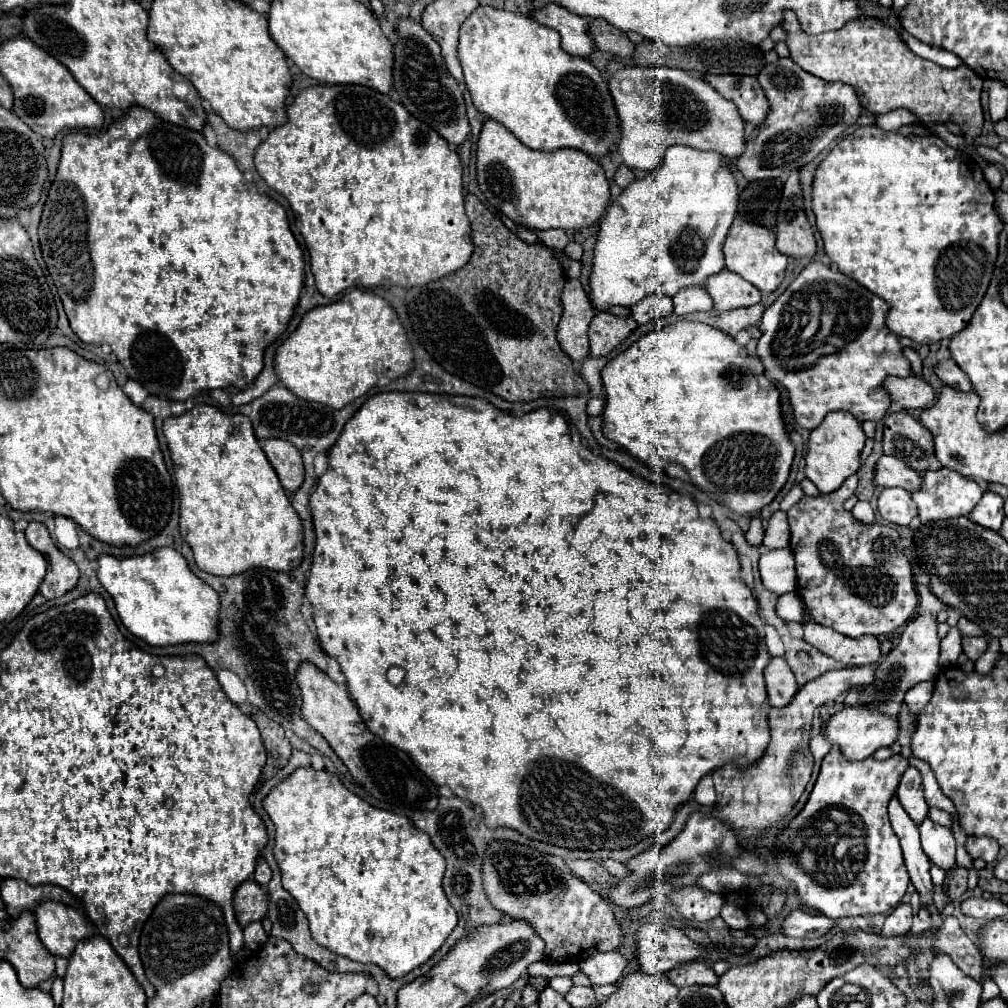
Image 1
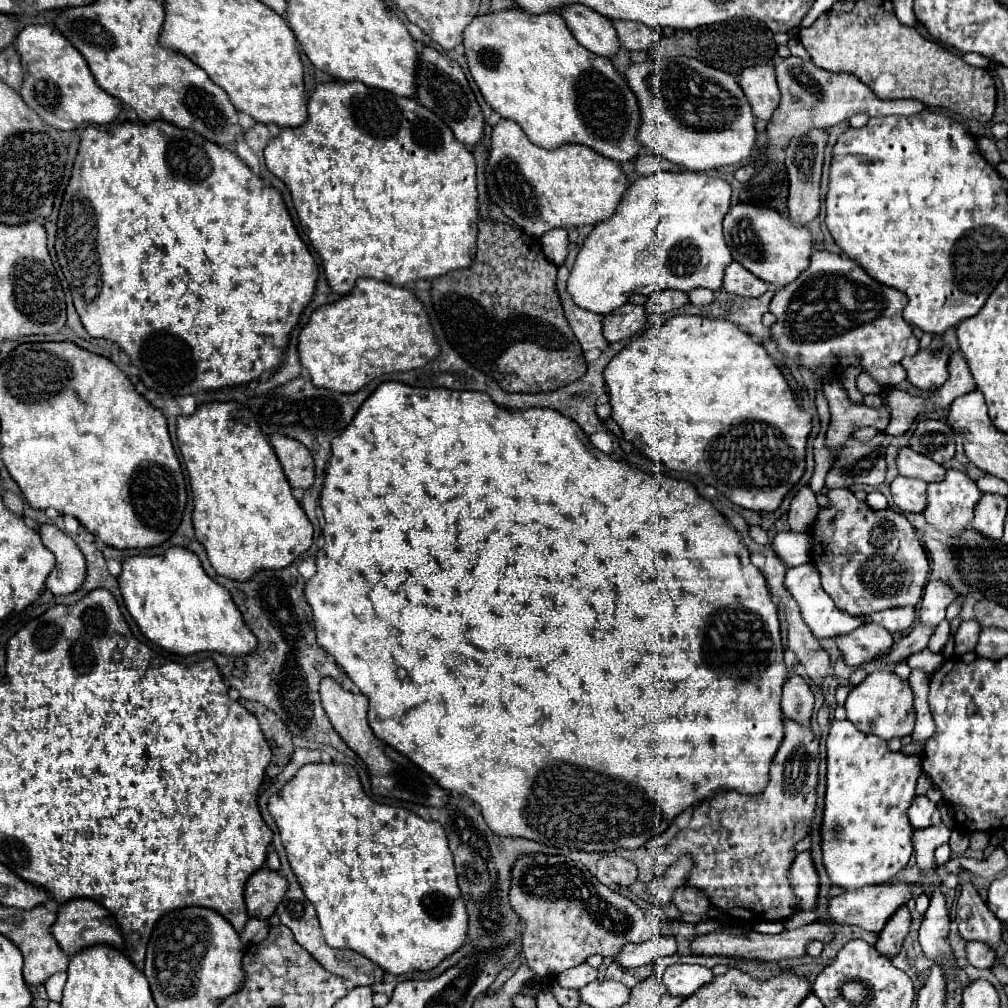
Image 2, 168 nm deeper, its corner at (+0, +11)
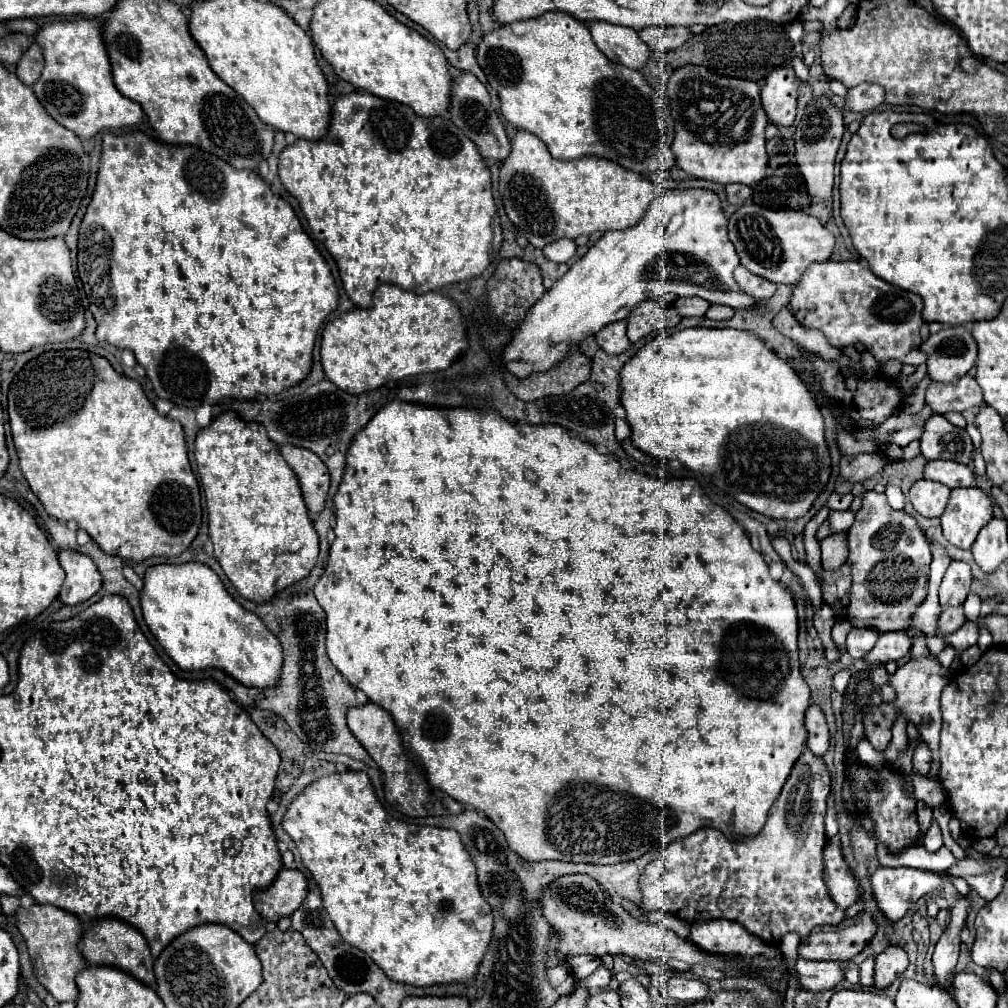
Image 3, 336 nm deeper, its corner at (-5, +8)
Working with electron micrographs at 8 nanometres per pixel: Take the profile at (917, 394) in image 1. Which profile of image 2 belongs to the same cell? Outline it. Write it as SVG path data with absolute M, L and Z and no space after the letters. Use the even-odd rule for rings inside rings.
M935 336L925 350L919 350L913 358L903 358L903 360L901 360L901 364L903 364L905 370L907 370L907 380L909 380L915 388L919 388L921 392L931 392L931 390L939 388L939 386L949 378L947 364L949 364L951 352L953 352L953 350L951 350L949 344L945 342L945 338L943 338L943 336Z

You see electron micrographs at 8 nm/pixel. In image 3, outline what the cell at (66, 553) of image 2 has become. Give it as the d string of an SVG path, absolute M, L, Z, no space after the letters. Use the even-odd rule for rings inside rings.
M64 549L58 553L58 559L66 571L66 579L60 589L60 599L66 605L76 605L90 599L102 587L100 573L88 555L74 549Z

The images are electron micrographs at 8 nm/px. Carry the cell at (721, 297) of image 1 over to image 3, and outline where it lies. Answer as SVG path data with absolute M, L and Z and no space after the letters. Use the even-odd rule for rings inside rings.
M738 265L734 269L734 279L736 279L736 283L740 285L740 289L744 293L748 293L750 297L754 297L758 301L766 301L766 299L770 299L776 293L776 285L774 283L770 283L770 281L766 281L762 277L754 275L754 273L750 273L742 265Z

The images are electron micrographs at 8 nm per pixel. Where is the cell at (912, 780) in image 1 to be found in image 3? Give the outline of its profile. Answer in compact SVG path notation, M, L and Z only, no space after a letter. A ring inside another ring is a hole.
M932 821L930 823L930 827L928 827L928 831L924 833L924 841L922 841L922 847L926 849L926 851L938 851L940 847L942 847L944 843L942 843L942 835L940 835L940 827L938 827L938 823L936 821Z

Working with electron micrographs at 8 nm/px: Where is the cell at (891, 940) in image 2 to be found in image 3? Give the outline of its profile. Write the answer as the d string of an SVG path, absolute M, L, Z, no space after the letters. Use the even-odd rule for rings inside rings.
M888 945L880 955L876 955L874 979L878 989L888 987L898 977L898 973L906 971L906 967L908 967L906 951L898 945Z

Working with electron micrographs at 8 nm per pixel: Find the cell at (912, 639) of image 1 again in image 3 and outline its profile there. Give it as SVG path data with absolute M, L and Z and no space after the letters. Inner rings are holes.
M952 561L944 579L942 579L942 585L940 585L942 609L960 607L968 597L970 583L972 583L970 567L964 561Z

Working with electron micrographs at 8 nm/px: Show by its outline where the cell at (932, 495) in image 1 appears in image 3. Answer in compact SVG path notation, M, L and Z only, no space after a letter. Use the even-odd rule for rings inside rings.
M980 487L952 489L946 511L940 517L944 537L960 547L970 549L978 531L992 519L992 499Z

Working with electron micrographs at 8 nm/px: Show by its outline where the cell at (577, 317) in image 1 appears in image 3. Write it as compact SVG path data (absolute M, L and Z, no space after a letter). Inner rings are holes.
M618 321L602 327L594 335L594 339L596 339L596 345L608 355L620 355L630 347L630 341L626 339L626 321Z

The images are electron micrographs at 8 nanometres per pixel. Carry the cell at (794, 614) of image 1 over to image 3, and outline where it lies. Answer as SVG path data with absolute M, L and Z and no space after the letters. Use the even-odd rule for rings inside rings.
M866 627L852 629L846 639L846 649L854 659L860 659L866 651L870 651L870 647L874 647L876 639L878 639L878 631L874 629L866 629Z

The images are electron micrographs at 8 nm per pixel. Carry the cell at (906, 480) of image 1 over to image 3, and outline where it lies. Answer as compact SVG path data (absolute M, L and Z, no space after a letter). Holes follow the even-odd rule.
M928 461L924 467L924 477L944 483L950 489L954 487L972 487L976 485L974 471L968 465L960 465L954 461Z

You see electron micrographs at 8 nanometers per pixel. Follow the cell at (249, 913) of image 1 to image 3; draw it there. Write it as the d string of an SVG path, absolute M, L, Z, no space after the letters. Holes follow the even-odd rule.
M282 869L272 885L254 893L254 905L264 919L276 923L280 917L292 915L294 909L298 909L298 905L304 901L306 893L306 877L300 871Z

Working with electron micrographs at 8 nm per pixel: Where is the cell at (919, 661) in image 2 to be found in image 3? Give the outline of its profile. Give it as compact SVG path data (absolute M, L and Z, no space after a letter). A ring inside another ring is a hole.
M886 631L878 637L876 645L862 657L868 663L882 665L888 661L900 661L908 655L908 649L912 647L912 639L908 641L906 631Z

